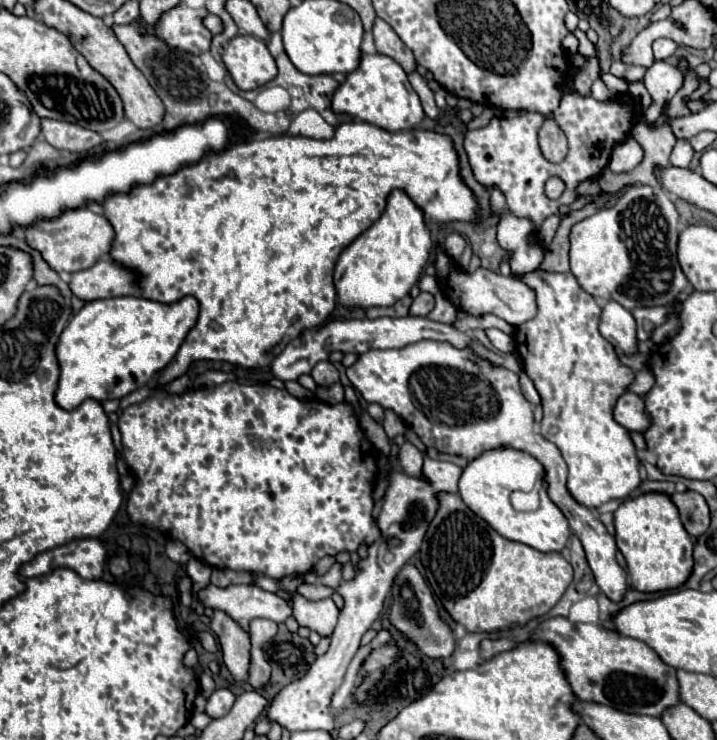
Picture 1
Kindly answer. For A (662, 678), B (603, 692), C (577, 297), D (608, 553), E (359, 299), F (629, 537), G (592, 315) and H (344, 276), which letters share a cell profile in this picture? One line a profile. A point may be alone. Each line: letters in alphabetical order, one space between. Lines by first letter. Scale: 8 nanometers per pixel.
A B
C G
D
E H
F

